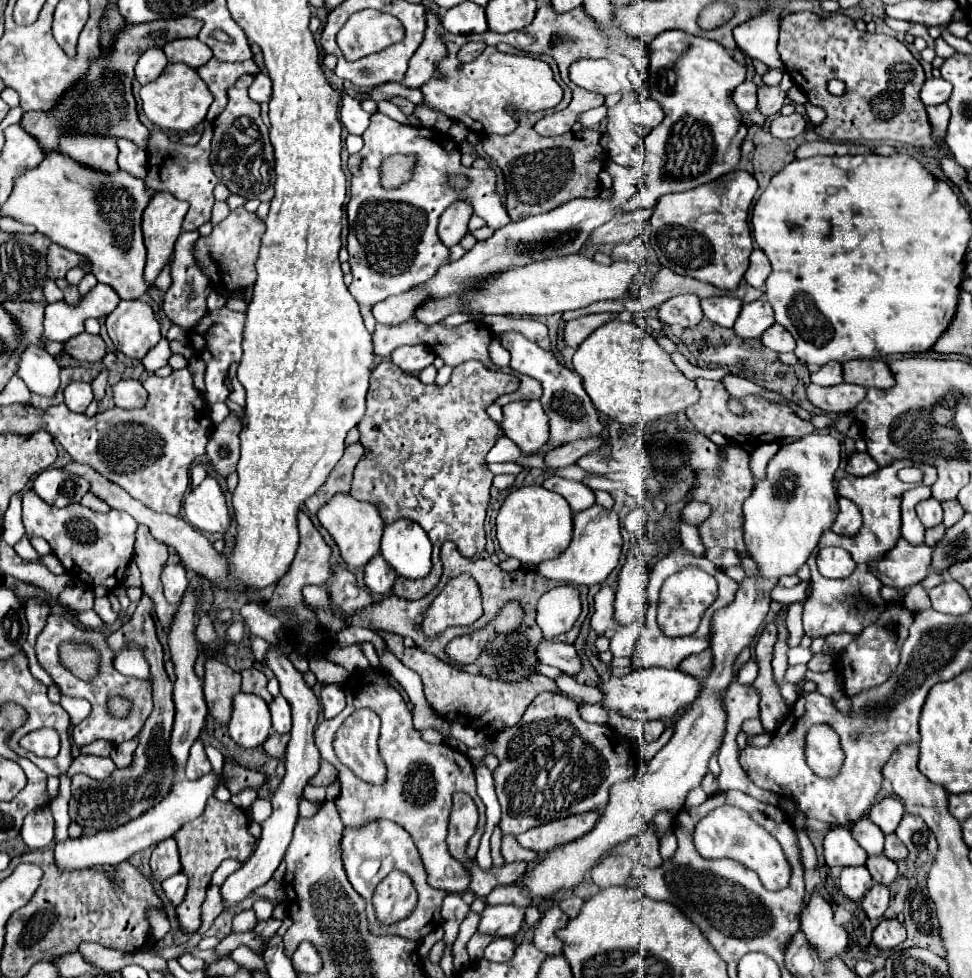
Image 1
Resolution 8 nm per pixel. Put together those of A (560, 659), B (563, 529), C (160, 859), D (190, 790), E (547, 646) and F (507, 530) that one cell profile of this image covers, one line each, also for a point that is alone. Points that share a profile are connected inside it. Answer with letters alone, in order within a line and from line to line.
A E
B F
C
D

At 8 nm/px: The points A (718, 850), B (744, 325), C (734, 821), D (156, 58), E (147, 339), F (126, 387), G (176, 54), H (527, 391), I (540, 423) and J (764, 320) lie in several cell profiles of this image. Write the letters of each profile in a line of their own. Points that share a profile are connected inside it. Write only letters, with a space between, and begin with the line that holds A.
A C
B J
D
E
F
G
H
I

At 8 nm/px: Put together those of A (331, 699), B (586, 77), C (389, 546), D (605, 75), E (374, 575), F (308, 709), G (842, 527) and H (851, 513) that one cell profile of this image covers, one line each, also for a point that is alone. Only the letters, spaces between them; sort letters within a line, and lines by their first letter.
A
B D
C
E
F
G H

